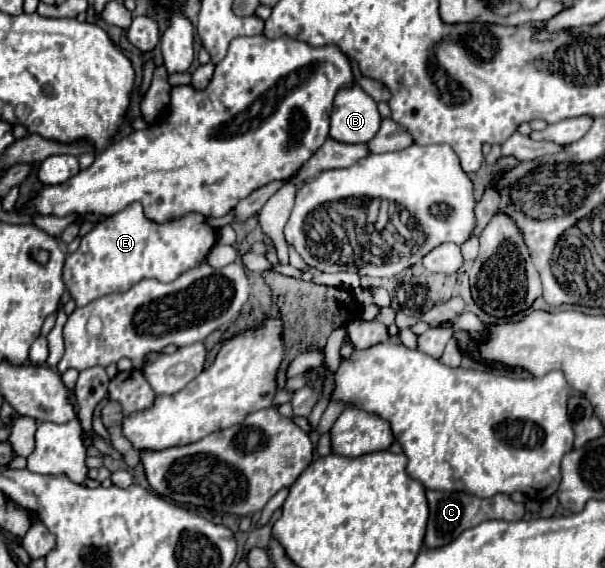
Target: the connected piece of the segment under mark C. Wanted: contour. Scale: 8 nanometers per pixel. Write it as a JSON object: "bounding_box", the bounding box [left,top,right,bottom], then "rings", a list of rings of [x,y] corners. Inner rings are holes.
{"bounding_box":[424,490,524,548],"rings":[[[426,490],[428,498],[428,526],[426,526],[426,536],[424,536],[424,548],[440,548],[450,544],[458,534],[462,534],[468,528],[478,526],[484,520],[490,518],[504,518],[504,520],[522,520],[524,518],[524,504],[514,502],[508,494],[494,494],[490,498],[478,498],[468,492],[444,492],[444,490]]]}

